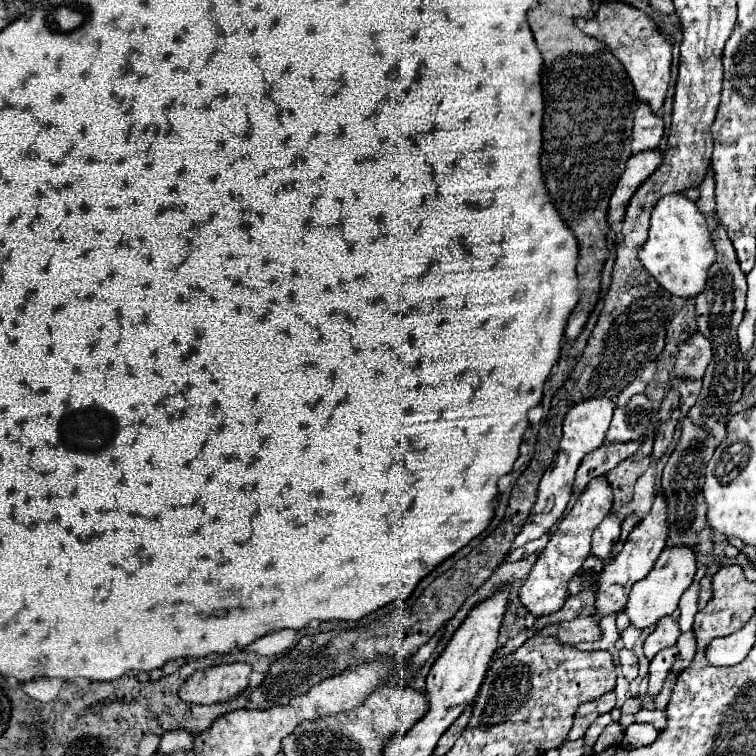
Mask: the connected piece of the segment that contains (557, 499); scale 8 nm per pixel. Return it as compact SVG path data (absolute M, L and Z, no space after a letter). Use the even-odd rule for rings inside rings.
M600 397L600 399L588 399L584 403L578 403L574 405L564 423L562 423L562 441L560 441L560 449L552 461L552 465L546 469L542 481L540 481L540 487L538 487L538 495L536 495L536 505L532 507L532 513L530 517L526 519L528 523L522 527L520 535L516 535L514 539L514 549L526 545L528 541L534 541L538 537L542 537L544 533L548 533L556 521L562 517L570 497L572 497L572 481L574 481L574 475L576 475L576 469L580 467L584 455L588 455L590 451L598 449L604 445L606 441L606 431L610 427L610 419L612 419L612 411L614 411L614 405L608 397Z

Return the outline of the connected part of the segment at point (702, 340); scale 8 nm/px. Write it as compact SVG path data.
M694 333L686 343L680 345L680 355L676 361L676 375L702 379L710 359L712 359L712 347L708 339L700 333Z

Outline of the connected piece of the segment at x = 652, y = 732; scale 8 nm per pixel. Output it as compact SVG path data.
M632 723L624 733L624 747L644 747L648 743L654 743L658 737L658 731L650 723Z

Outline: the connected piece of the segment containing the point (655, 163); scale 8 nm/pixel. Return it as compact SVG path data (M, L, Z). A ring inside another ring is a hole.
M658 149L642 151L642 153L636 153L628 159L626 171L620 177L620 181L612 193L612 199L610 199L610 209L608 209L610 227L620 229L624 215L626 215L628 201L632 199L636 189L660 167L660 163L662 163L662 153Z

